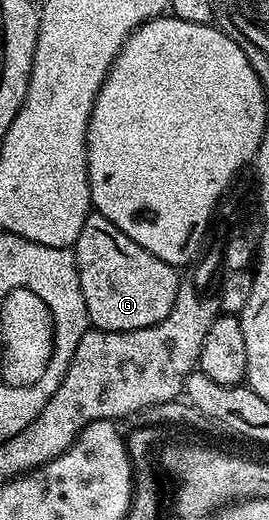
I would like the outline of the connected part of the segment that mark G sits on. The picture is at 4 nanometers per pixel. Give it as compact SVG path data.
M91 212L84 219L84 227L80 227L80 235L73 245L74 262L78 268L80 291L84 295L86 310L90 316L90 325L104 331L140 331L144 327L152 327L160 323L172 311L172 303L176 303L176 291L180 280L179 270L175 266L164 263L164 259L156 259L140 243L128 239L116 223L108 223L104 215Z

